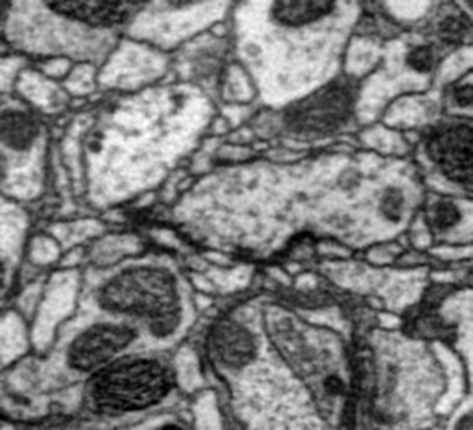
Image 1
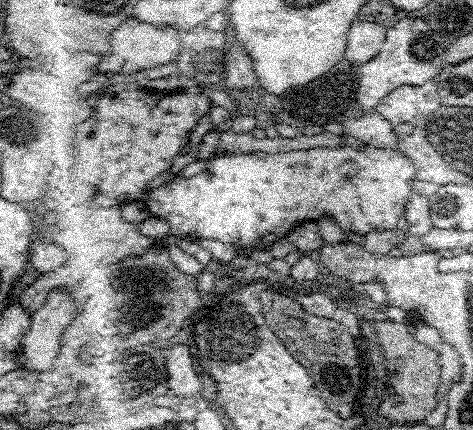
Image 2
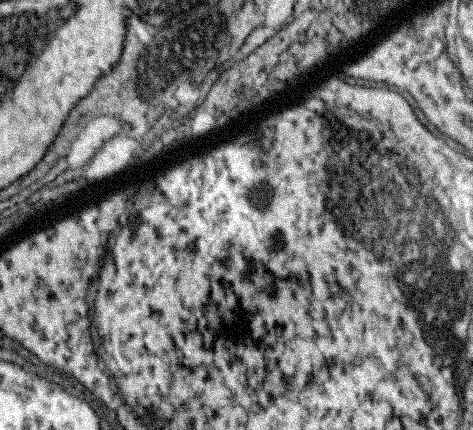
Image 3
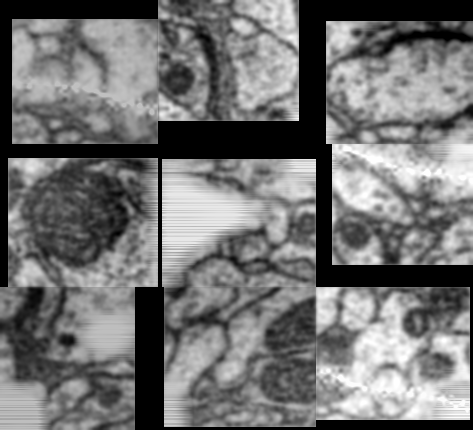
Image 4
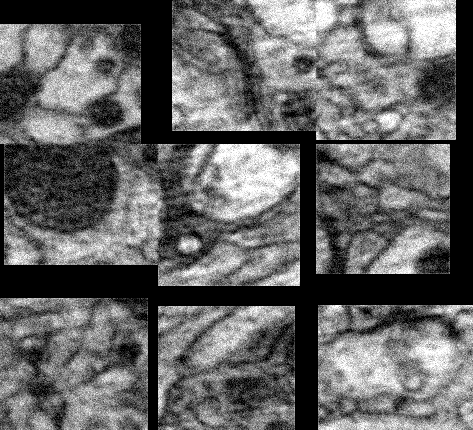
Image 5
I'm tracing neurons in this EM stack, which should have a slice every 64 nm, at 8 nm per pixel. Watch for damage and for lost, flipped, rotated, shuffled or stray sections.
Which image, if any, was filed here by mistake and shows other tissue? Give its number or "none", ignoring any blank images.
3

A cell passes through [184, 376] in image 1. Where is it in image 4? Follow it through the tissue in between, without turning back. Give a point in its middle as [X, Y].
[32, 280]

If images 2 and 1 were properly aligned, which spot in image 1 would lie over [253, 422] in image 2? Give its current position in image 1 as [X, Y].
[254, 429]

